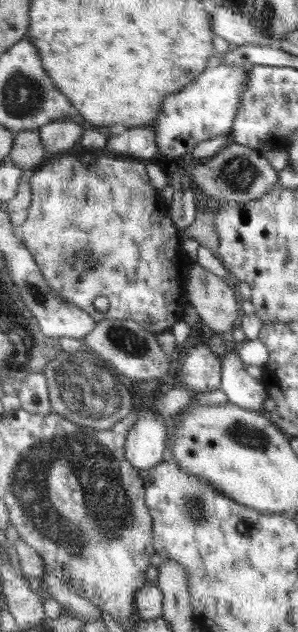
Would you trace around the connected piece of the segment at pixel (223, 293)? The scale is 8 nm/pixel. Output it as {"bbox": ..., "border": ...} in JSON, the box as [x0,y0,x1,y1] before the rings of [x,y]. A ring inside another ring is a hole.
{"bbox":[185,264,238,335],"border":[[[194,264],[188,265],[186,271],[186,279],[188,285],[185,286],[188,296],[188,303],[196,309],[201,323],[208,326],[215,333],[226,335],[226,330],[230,330],[238,318],[238,302],[236,302],[236,294],[232,292],[232,288],[228,286],[230,282],[226,282],[226,278],[220,278],[208,270],[192,270]]]}

